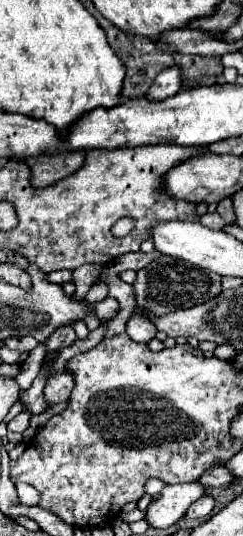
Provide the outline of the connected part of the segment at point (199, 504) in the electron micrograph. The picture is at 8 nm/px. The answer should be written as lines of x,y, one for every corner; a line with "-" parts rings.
203,496
203,498
195,500
195,502
189,506
189,510
187,510
185,516
187,516
187,518
205,518
205,516
211,514
213,506
215,506
215,500
213,500
211,496

